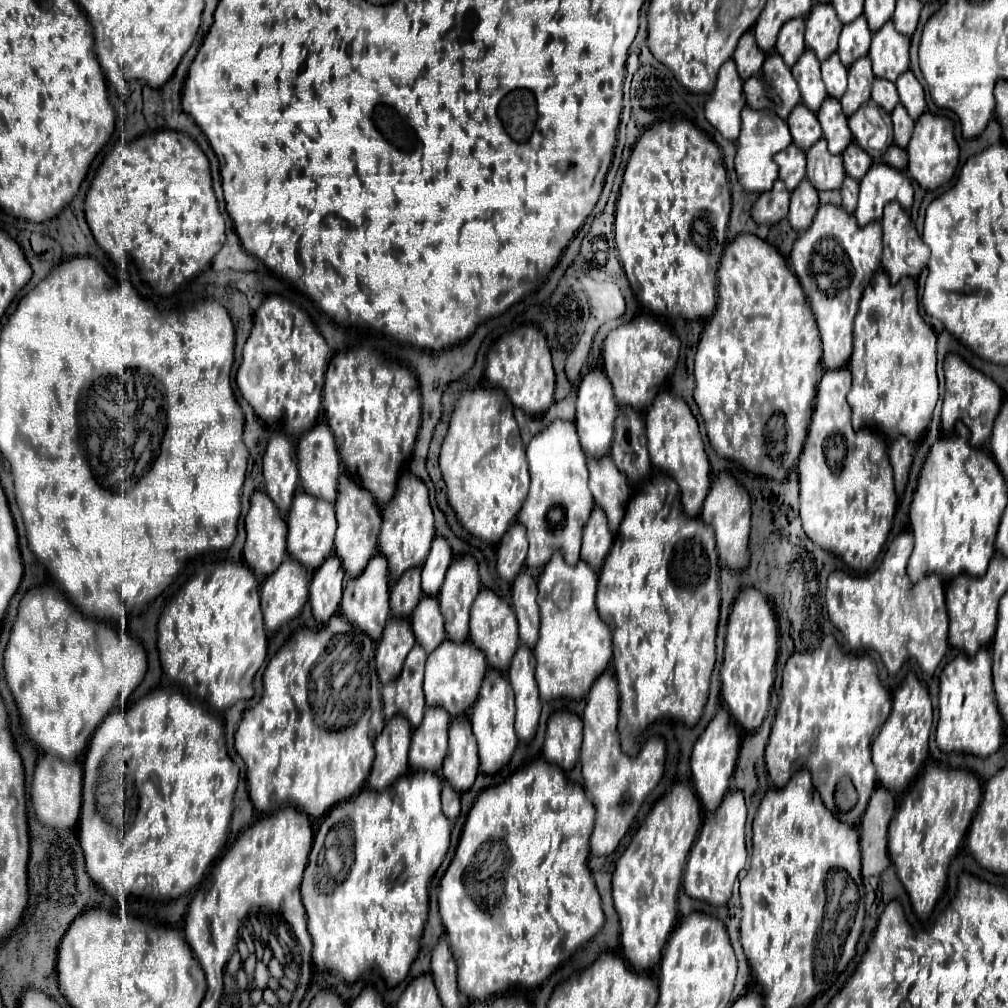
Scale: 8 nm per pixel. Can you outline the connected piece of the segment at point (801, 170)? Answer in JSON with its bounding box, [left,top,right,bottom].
[774,144,806,192]

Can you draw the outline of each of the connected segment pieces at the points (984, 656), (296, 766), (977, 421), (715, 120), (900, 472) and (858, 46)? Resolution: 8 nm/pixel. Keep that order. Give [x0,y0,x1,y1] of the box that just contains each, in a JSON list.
[[936,648,1002,758],[236,616,384,818],[942,354,1002,448],[704,60,744,142],[888,436,914,496],[838,16,872,68]]

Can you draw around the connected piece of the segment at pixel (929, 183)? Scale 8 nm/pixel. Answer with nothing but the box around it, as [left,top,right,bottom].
[906,112,958,190]

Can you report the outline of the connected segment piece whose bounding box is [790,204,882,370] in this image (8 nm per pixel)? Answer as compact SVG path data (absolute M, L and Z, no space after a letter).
M824 204L818 208L818 214L812 226L800 234L794 242L790 254L790 266L800 280L808 304L816 316L822 346L824 346L824 368L836 370L844 368L852 354L852 328L854 316L858 312L858 302L864 288L872 280L874 272L880 270L882 256L882 226L880 222L870 222L860 228L852 214L846 214L842 208Z

